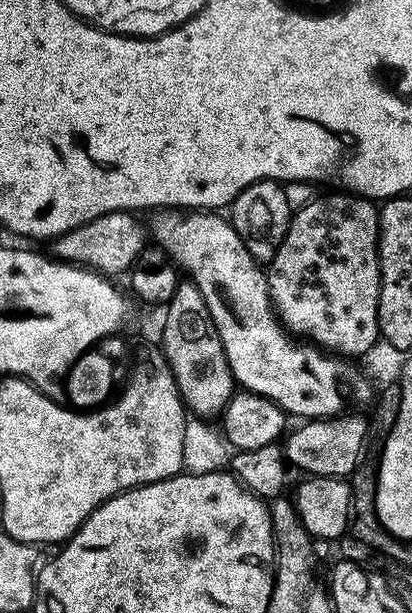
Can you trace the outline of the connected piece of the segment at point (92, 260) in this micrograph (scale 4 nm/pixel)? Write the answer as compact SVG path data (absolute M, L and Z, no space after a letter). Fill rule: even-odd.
M120 210L107 216L99 216L99 220L91 220L83 228L75 232L67 232L52 243L52 253L56 261L67 262L71 266L84 266L86 270L93 270L103 274L110 280L117 280L120 274L128 275L134 269L139 256L147 248L147 226L140 222L136 213Z

